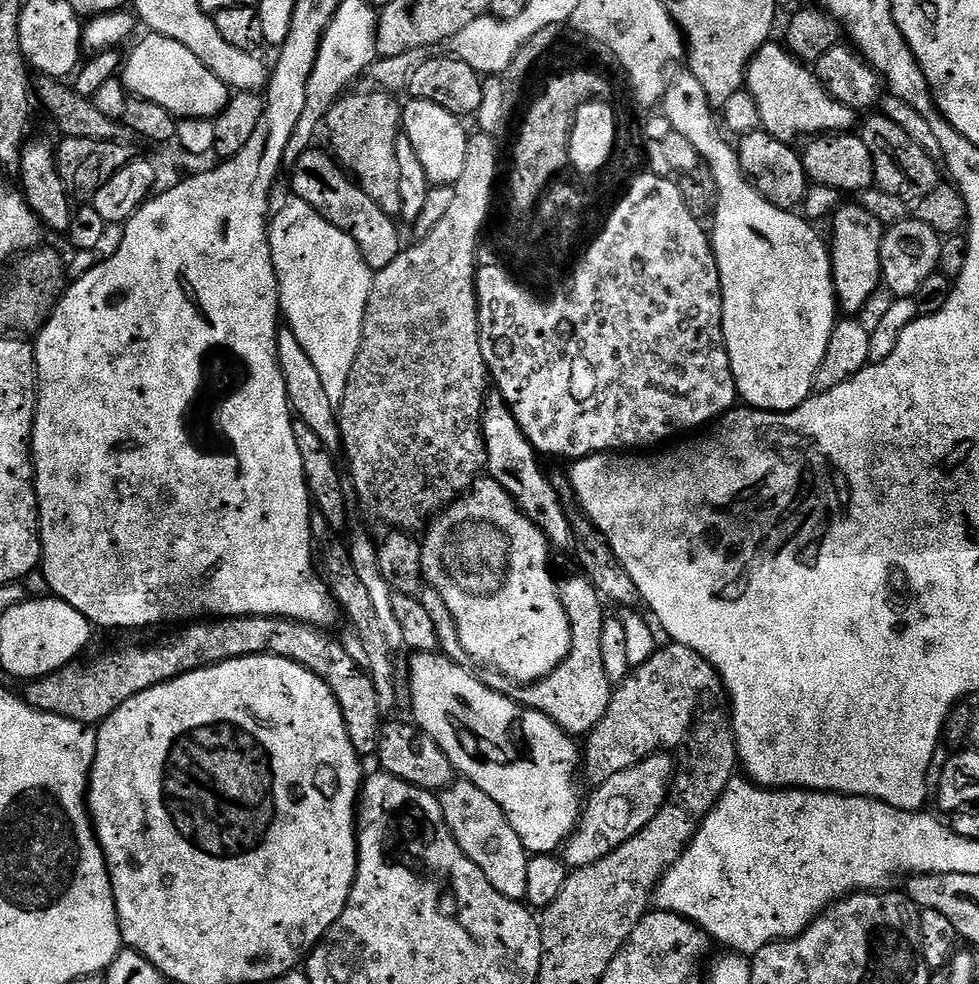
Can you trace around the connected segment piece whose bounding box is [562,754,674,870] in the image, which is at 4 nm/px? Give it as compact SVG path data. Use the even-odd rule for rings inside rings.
M657 754L648 756L641 764L606 778L606 782L591 789L592 797L587 797L580 813L576 829L569 834L562 845L562 859L569 869L585 868L610 854L627 840L633 840L658 814L672 787L674 760L671 755Z

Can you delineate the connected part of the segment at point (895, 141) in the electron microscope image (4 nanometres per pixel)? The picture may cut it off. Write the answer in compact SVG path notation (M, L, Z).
M883 114L872 115L867 117L869 120L864 124L862 135L866 150L870 150L870 158L874 158L875 187L881 188L888 196L897 196L898 199L909 202L930 194L930 190L942 183L942 172L937 161L930 159L926 150L922 150L922 146L918 146L918 142L914 142L914 138L910 138L910 134L906 134L906 130L898 126L898 122L890 122L890 118Z

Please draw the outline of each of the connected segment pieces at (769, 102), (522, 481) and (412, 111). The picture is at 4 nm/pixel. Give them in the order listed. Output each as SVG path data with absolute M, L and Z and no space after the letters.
M769 42L763 44L756 51L756 56L748 63L748 74L746 77L746 91L752 95L758 106L760 115L760 128L769 132L778 142L792 144L795 136L803 138L815 138L825 134L848 134L858 124L858 113L850 110L850 106L842 106L829 94L827 87L817 78L811 67L805 66L788 51L787 47L780 42Z
M495 390L489 391L484 397L484 413L482 414L482 434L484 435L484 445L486 446L486 465L487 475L534 522L544 531L549 545L553 549L568 548L571 549L574 544L572 534L572 521L569 513L564 513L564 508L560 505L560 494L553 487L549 473L544 473L541 457L530 446L526 434L514 422L514 414L510 406L502 398L502 394Z
M409 99L407 103L402 108L402 132L410 138L410 146L414 146L418 162L422 162L429 185L456 184L458 178L462 178L462 169L466 167L466 146L470 132L464 129L465 121L450 114L450 110L442 110L442 106L434 106L434 102Z

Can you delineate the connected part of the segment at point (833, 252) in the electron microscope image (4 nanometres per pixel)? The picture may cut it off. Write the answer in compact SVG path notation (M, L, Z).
M845 203L836 209L831 217L832 240L830 239L830 255L832 258L832 283L836 285L836 298L841 309L845 313L860 314L868 304L868 299L879 289L882 284L880 275L880 247L884 241L885 225L880 225L880 220L872 212L867 212L864 208L859 208L856 204Z

